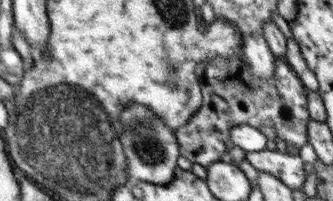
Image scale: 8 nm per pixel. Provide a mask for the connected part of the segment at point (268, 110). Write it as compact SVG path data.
M243 52L223 58L206 58L196 66L196 78L202 92L202 105L185 125L176 130L175 136L182 156L192 163L207 168L211 163L221 161L228 152L225 142L230 139L232 126L243 123L260 130L268 140L277 138L286 144L302 147L309 142L308 122L312 119L308 111L308 92L298 75L286 63L285 58L276 58L276 69L269 80L255 78Z

